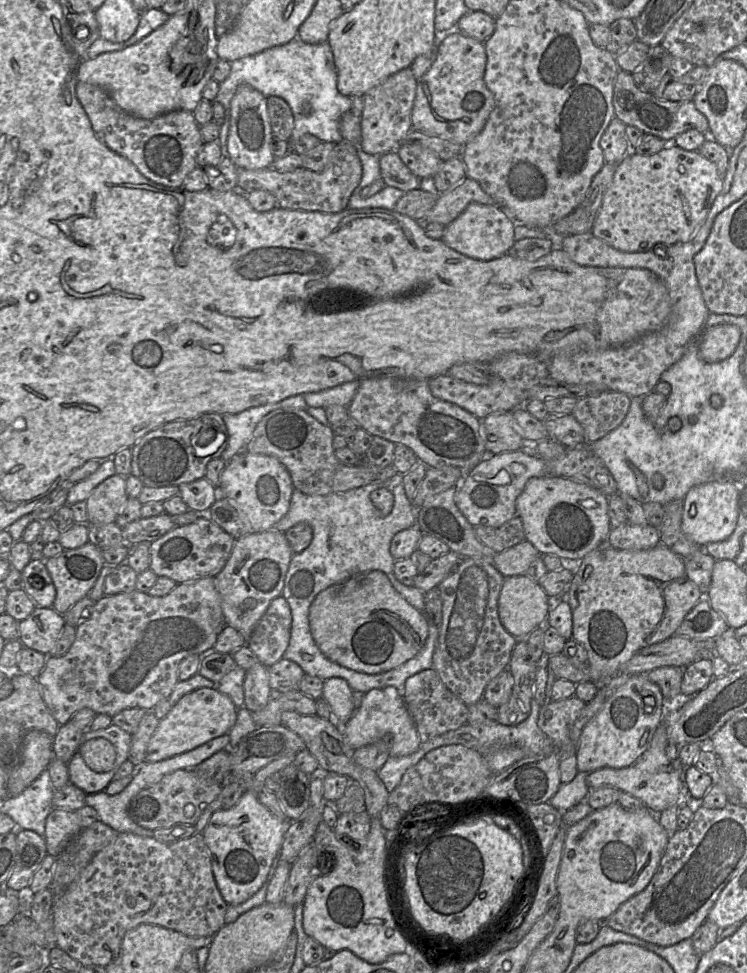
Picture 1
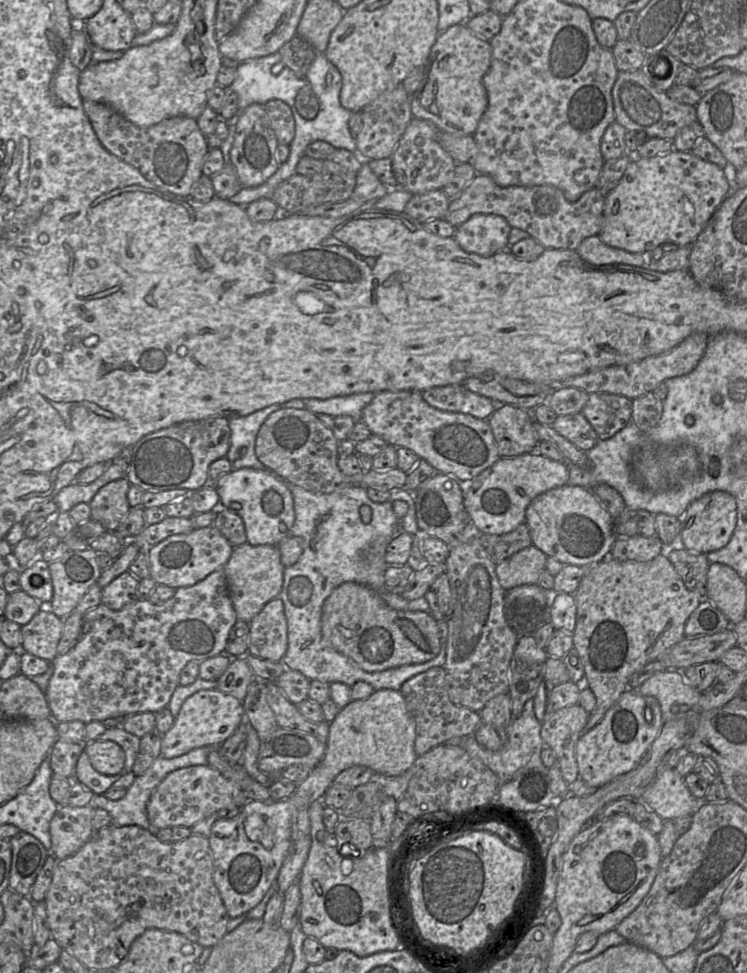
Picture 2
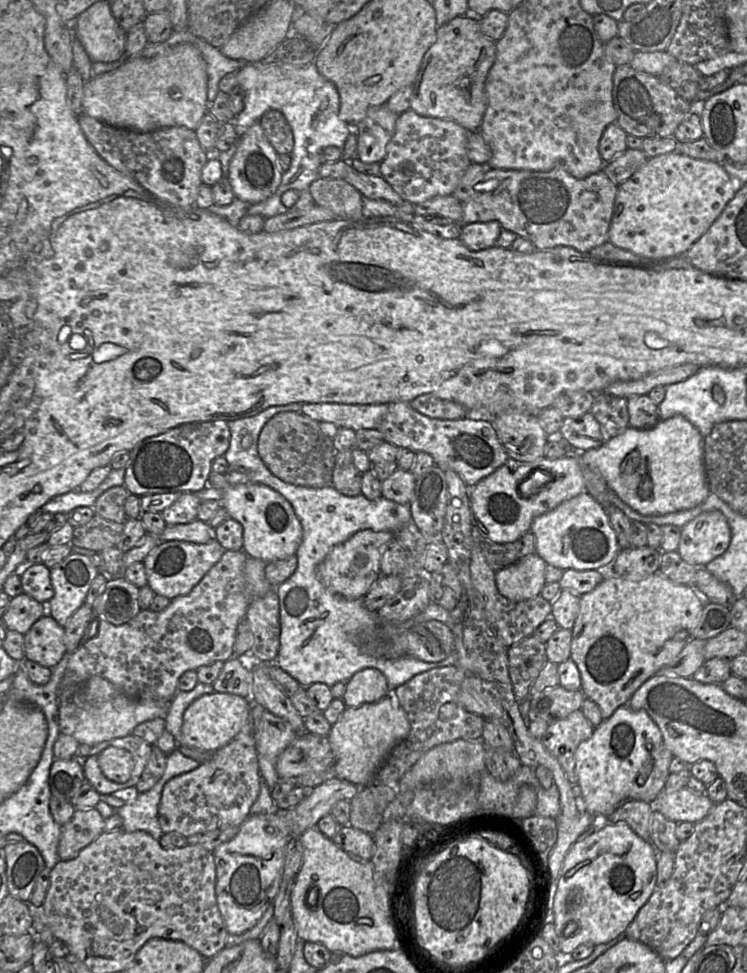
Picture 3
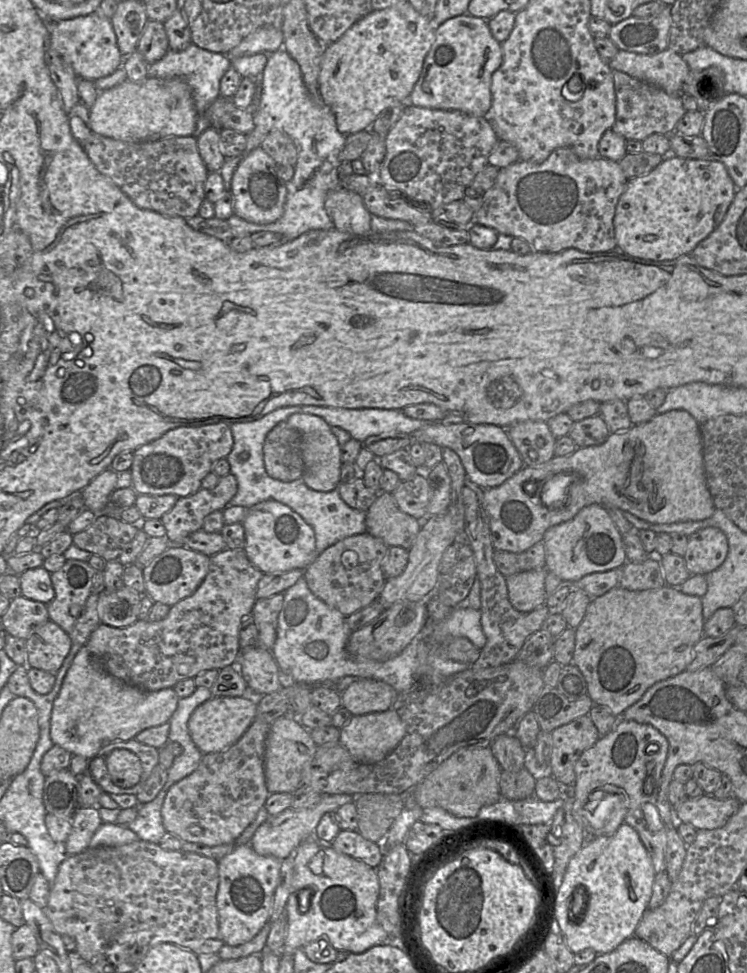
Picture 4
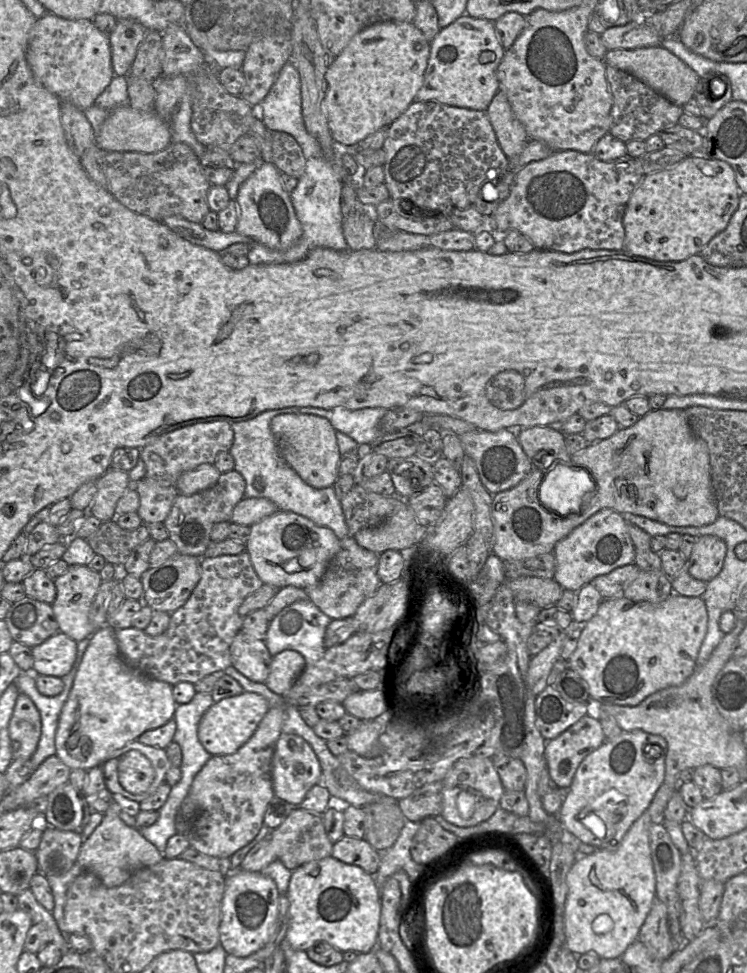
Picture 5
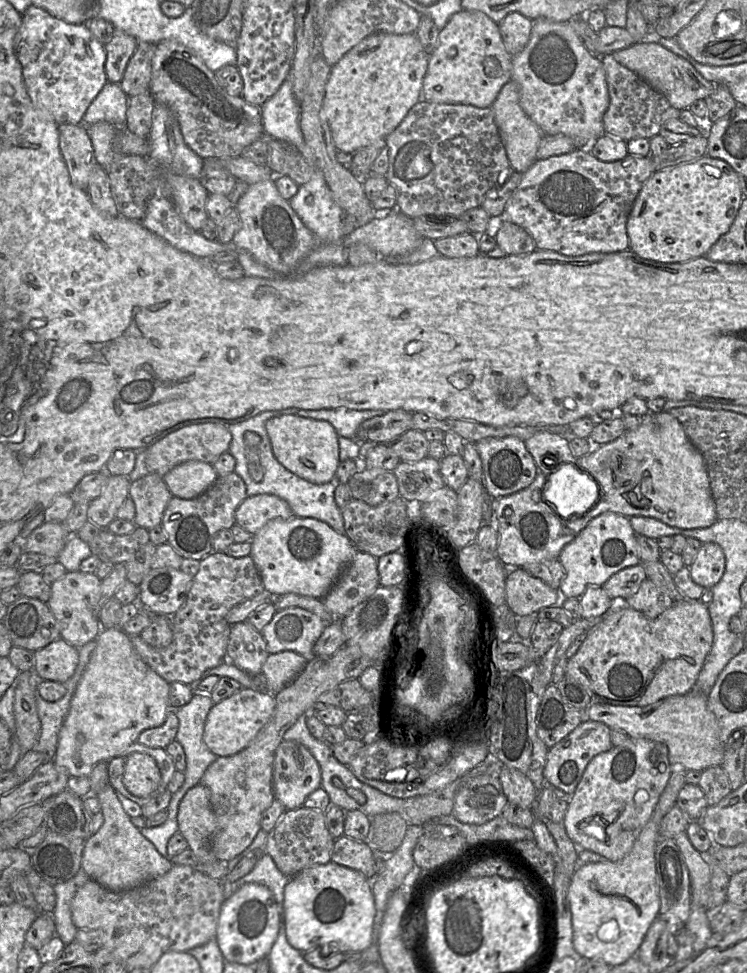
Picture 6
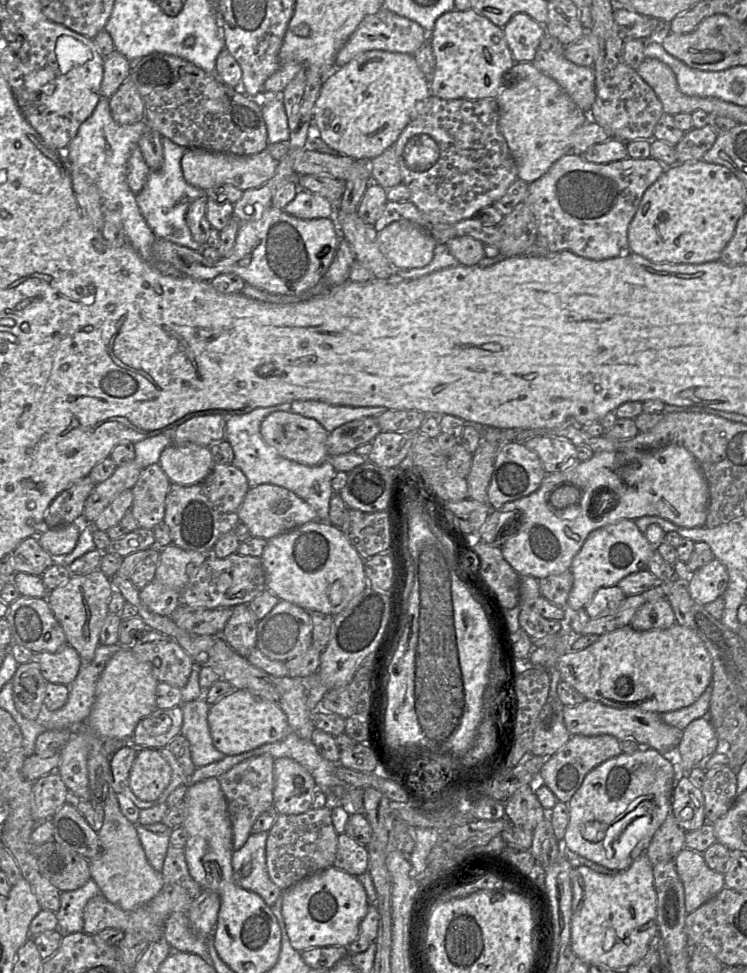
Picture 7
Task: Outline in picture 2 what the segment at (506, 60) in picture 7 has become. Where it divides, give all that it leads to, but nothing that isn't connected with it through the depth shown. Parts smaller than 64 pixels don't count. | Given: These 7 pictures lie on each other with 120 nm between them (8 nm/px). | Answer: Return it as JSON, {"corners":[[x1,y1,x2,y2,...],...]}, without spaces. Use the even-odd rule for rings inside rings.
{"corners":[[465,23,455,24,438,34,423,67,423,78,411,95,414,118,431,121,439,131,455,135,473,135,487,105,483,77,490,67,492,47,475,35]]}

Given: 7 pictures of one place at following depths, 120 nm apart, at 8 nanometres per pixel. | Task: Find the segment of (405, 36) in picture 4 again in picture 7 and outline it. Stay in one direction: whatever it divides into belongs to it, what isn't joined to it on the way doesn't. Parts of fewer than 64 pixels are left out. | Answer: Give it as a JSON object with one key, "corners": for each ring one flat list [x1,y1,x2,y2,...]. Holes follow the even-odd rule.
{"corners":[[371,50,359,54,324,78,313,109,313,124,318,128,320,138,340,155,354,160,373,160,394,146,417,107,430,96,430,83,419,69,414,55]]}

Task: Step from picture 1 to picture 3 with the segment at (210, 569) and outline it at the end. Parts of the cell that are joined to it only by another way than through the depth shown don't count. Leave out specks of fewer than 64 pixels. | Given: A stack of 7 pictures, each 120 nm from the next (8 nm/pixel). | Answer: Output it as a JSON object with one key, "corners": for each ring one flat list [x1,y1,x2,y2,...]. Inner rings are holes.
{"corners":[[216,538,206,544,184,541,159,542,143,560,147,585,156,595,162,595,171,600,177,596,186,595,221,559,225,551]]}

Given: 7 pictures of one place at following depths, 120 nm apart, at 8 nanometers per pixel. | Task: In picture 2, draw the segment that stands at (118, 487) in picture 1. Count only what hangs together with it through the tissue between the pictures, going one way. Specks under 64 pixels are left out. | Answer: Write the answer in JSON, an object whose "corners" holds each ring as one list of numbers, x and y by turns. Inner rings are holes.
{"corners":[[124,477,101,487,89,502,90,518,102,524,107,531,115,531,130,509,127,500,129,486]]}

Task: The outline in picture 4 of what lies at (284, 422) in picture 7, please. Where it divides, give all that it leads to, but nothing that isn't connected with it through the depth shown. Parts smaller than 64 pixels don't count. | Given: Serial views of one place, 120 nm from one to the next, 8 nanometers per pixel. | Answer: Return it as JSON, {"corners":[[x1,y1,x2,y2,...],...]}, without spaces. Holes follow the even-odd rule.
{"corners":[[302,412,290,415,286,422,289,427,297,431,300,437,300,450,304,463,302,481,314,491,336,490,340,484,341,447,331,427,323,418]]}

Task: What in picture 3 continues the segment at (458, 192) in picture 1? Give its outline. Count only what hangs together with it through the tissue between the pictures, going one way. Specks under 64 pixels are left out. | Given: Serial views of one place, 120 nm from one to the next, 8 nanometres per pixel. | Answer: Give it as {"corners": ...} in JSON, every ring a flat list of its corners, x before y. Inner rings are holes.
{"corners":[[557,165,547,172,487,168,482,179,474,187,474,195,463,202,462,224,498,221,502,229,530,240,537,250,570,246,582,253,589,253,592,248,609,240,617,189,618,185,613,183,603,170,584,179,577,179,563,165]]}

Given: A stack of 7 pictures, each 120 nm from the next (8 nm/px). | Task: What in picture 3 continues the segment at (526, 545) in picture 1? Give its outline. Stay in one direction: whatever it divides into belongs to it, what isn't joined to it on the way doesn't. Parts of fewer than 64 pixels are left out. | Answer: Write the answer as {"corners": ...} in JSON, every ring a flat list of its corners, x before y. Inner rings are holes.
{"corners":[[529,554,517,562,495,572,499,592,512,602,520,602,541,595,546,584,547,563,537,554]]}

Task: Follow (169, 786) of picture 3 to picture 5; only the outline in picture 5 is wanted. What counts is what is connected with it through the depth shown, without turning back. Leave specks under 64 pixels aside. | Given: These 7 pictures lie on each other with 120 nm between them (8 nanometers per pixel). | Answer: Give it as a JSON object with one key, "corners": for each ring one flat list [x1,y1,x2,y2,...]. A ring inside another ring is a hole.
{"corners":[[271,707,265,714,250,739,235,753,212,755,195,776,186,798,190,798,200,808,198,817,191,828,183,834,194,849,217,858,230,858,236,851,250,843,264,823,264,814,272,798,272,758,275,745,282,733,284,708]]}

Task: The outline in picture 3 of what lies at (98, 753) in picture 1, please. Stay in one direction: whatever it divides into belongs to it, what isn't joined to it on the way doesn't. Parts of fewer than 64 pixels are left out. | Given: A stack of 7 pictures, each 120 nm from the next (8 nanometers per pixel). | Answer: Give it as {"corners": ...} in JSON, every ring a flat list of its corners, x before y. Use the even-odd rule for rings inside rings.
{"corners":[[110,746,96,756,107,779,116,783,125,783,130,779,134,769,134,758,128,750]]}

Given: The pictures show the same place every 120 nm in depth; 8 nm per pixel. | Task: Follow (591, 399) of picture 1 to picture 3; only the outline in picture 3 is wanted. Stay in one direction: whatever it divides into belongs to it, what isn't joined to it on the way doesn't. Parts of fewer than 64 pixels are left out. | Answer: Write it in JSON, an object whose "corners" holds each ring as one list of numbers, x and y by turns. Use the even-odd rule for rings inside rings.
{"corners":[[596,393,590,413,600,423,606,438,615,437,629,427,628,402,624,397]]}

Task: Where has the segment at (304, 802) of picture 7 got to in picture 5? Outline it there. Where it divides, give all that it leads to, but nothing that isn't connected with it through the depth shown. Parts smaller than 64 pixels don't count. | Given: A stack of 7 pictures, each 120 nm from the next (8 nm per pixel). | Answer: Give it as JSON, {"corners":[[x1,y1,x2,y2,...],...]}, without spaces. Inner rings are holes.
{"corners":[[282,732,272,758,272,788,275,796,298,807,307,792,321,780,321,765,311,745,301,736]]}

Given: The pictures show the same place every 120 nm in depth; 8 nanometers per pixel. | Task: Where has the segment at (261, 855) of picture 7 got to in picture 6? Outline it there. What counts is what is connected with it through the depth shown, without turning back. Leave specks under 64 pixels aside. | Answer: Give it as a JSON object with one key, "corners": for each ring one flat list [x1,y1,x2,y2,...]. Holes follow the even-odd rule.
{"corners":[[260,829,253,842,242,853,226,862,228,871,231,871,250,852,253,851,252,853,257,858,256,864,248,874,225,886,224,901,244,884,258,883,266,886,271,891,277,904,283,904,284,887,290,878,279,871,271,856,267,853,267,834,267,832]]}

